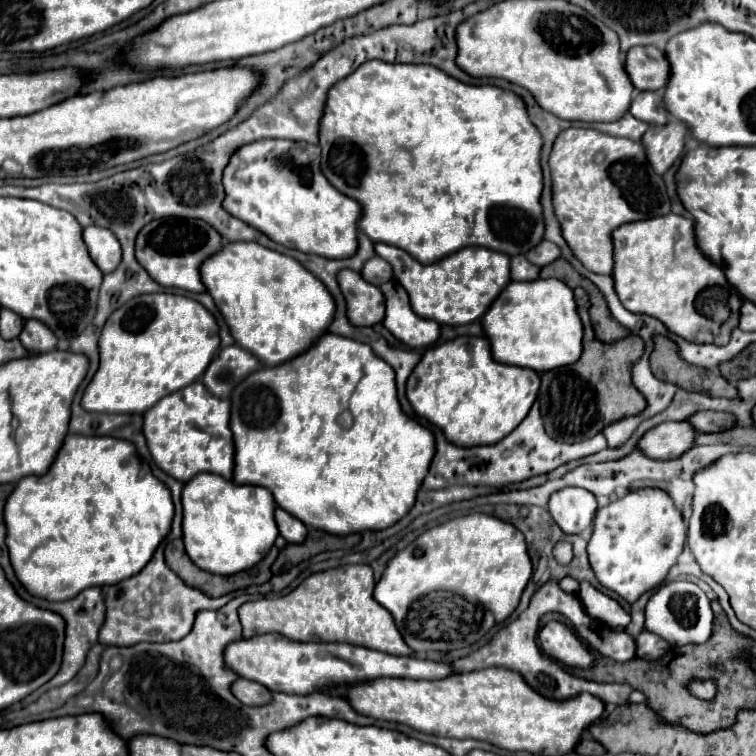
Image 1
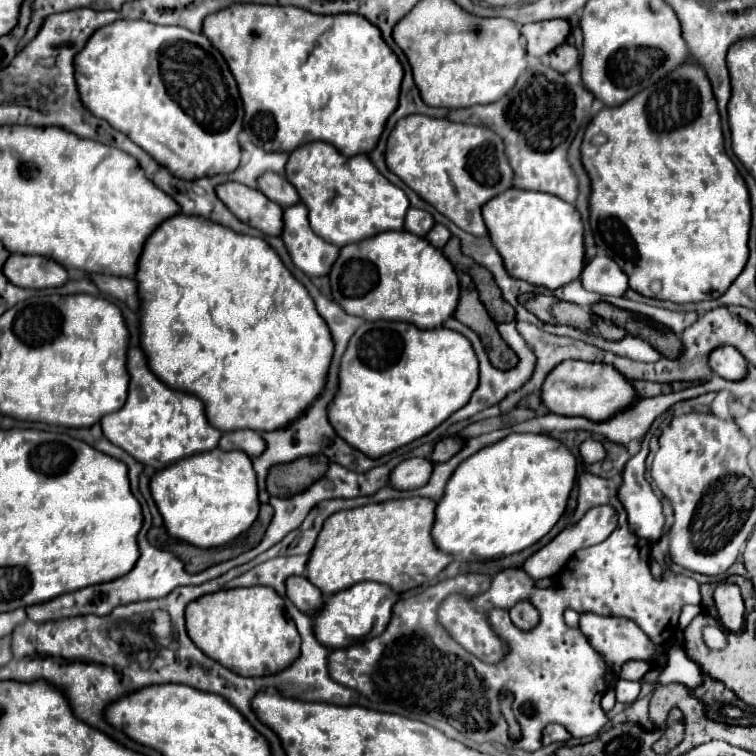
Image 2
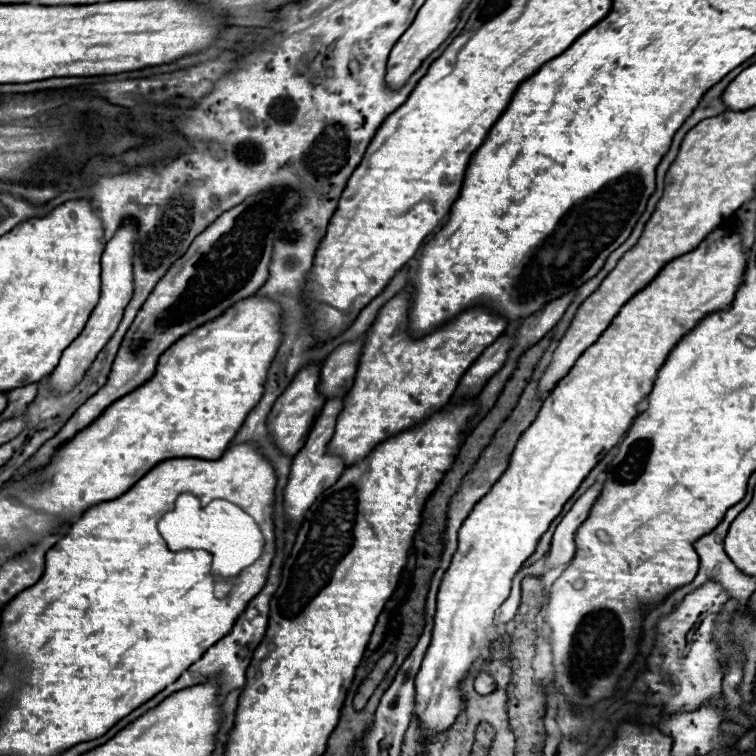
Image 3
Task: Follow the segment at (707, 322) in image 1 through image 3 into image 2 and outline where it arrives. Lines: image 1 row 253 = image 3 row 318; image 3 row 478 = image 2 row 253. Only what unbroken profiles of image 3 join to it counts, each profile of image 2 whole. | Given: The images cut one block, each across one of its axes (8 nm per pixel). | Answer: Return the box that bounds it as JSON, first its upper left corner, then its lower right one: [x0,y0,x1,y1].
[482,188,584,290]

